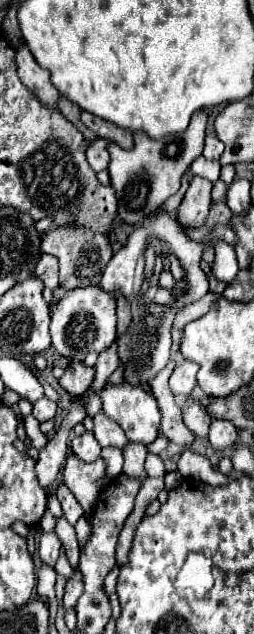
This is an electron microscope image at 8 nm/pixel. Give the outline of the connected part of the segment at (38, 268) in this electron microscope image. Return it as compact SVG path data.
M41 253L39 255L39 261L35 265L35 273L37 277L43 279L43 283L51 289L57 287L57 275L59 275L59 263L57 263L57 257L49 255L49 253Z

